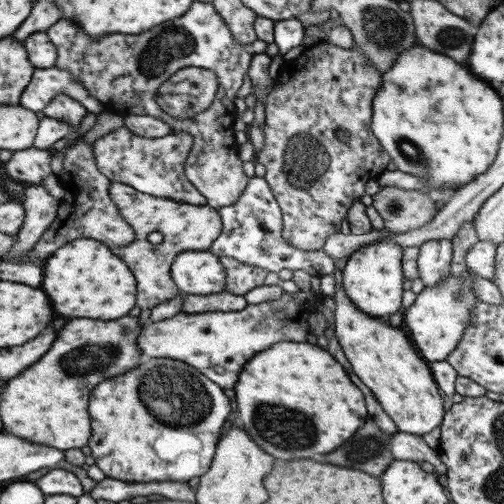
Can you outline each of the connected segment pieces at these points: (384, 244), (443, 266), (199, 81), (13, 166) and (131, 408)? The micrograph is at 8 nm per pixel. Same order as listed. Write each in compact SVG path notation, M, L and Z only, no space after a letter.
M381 238L368 246L360 247L348 258L342 271L342 286L354 305L374 318L387 319L402 309L403 249L392 239Z
M448 239L427 240L419 246L417 267L426 287L439 285L451 274L453 243Z
M186 67L177 70L156 92L158 107L174 119L192 119L210 108L218 91L213 70Z
M35 147L16 151L6 163L4 174L8 178L20 181L25 185L40 184L52 172L53 154L48 149L40 150Z
M150 358L126 374L100 382L92 390L90 450L106 477L126 482L176 481L194 483L211 467L222 426L230 414L224 389L189 364L168 358Z

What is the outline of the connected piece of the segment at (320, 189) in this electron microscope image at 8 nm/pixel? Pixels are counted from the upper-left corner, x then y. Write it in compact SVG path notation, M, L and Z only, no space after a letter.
M327 41L314 44L305 50L305 53L297 58L294 62L287 62L280 71L272 92L267 96L265 101L265 123L263 131L265 134L264 148L256 155L255 162L260 162L266 169L263 176L270 185L272 194L275 196L276 202L281 208L283 217L282 236L284 240L291 244L294 248L300 250L318 250L322 249L326 240L331 234L340 231L342 221L347 217L349 208L356 202L360 201L360 197L365 194L364 186L368 180L377 179L384 171L386 166L390 164L390 156L382 149L376 135L371 129L371 119L373 116L372 104L374 96L378 94L380 86L382 86L382 73L370 62L368 62L364 53L354 44L352 48L342 48Z

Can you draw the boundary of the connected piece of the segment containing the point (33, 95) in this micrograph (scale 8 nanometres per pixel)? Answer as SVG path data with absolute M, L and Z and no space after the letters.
M35 68L30 83L22 92L19 105L26 110L37 113L44 111L52 99L66 95L82 104L87 112L97 116L105 111L102 102L96 101L78 80L72 78L67 70L52 68Z

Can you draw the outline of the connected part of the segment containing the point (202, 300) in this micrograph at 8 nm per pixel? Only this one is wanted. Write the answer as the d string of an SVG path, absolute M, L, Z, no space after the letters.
M226 290L207 295L183 295L182 313L219 313L242 310L246 305L245 295L235 295Z

